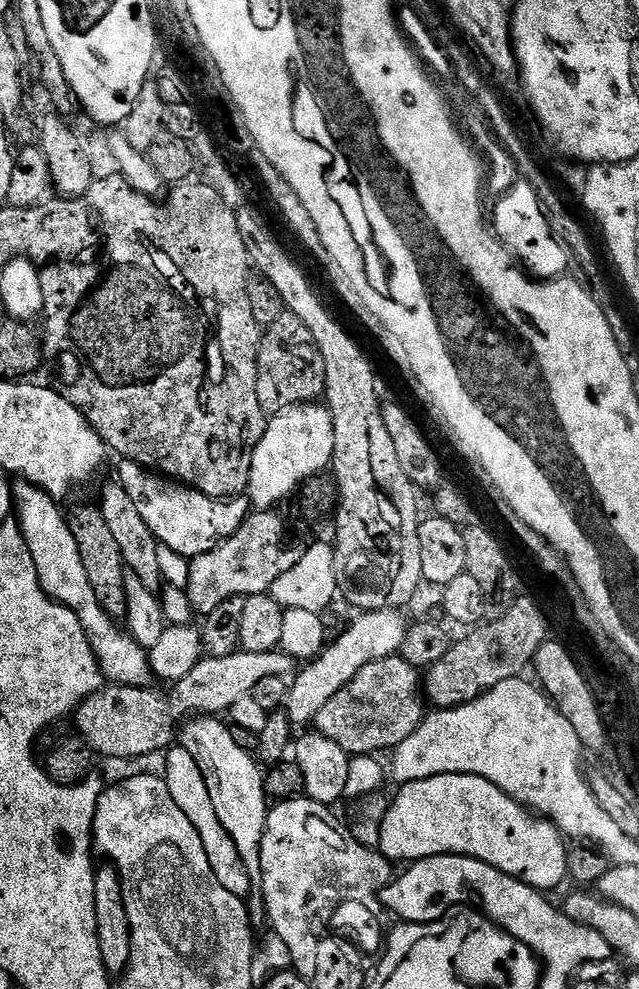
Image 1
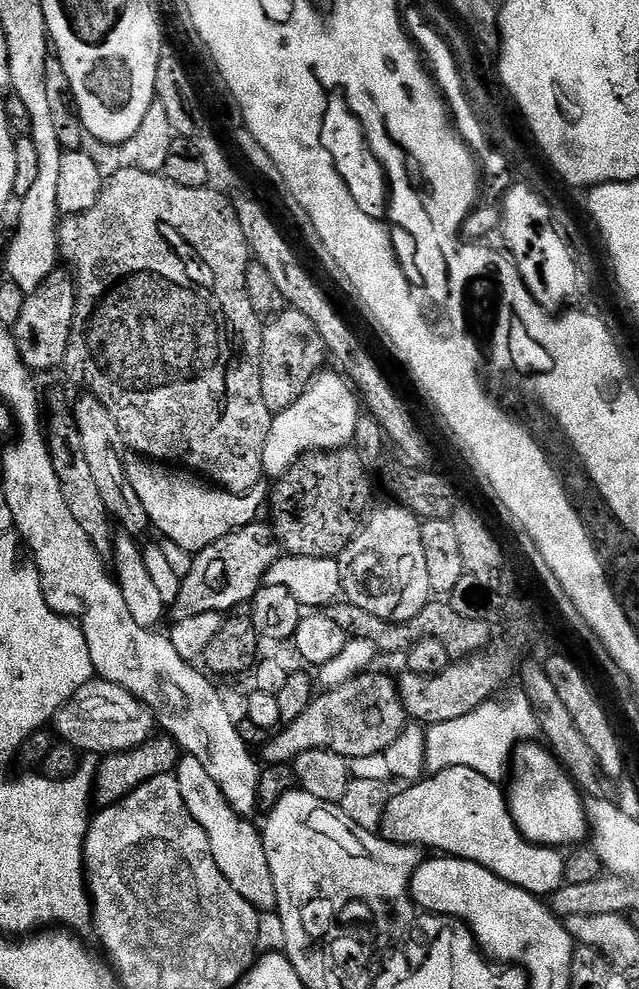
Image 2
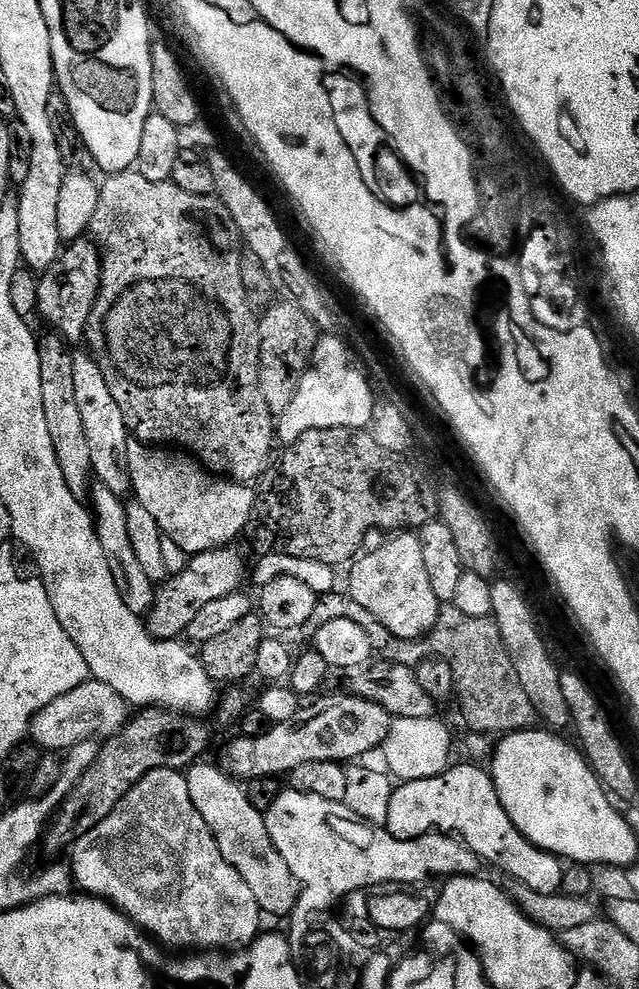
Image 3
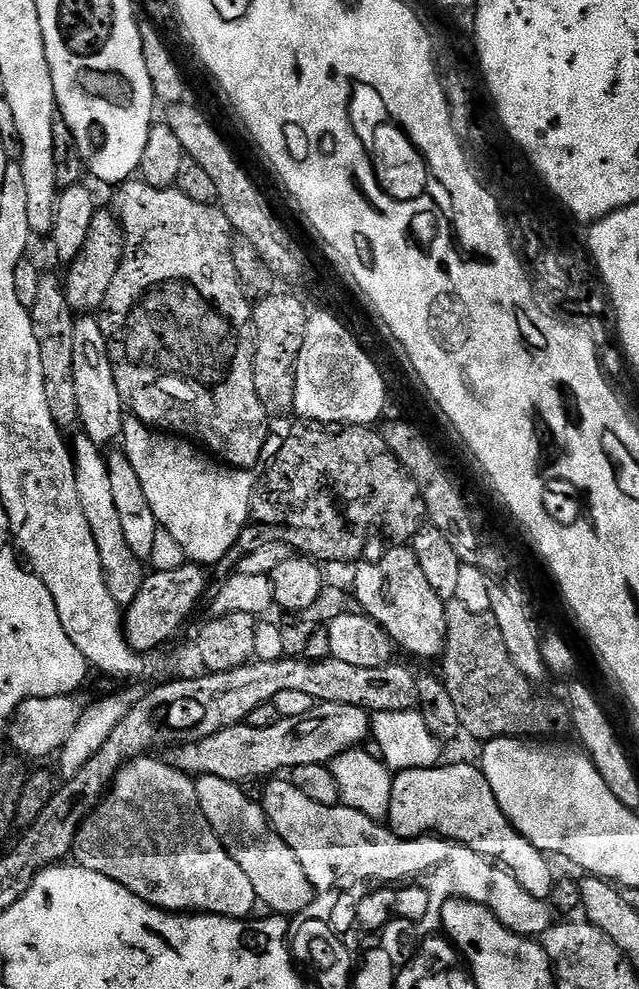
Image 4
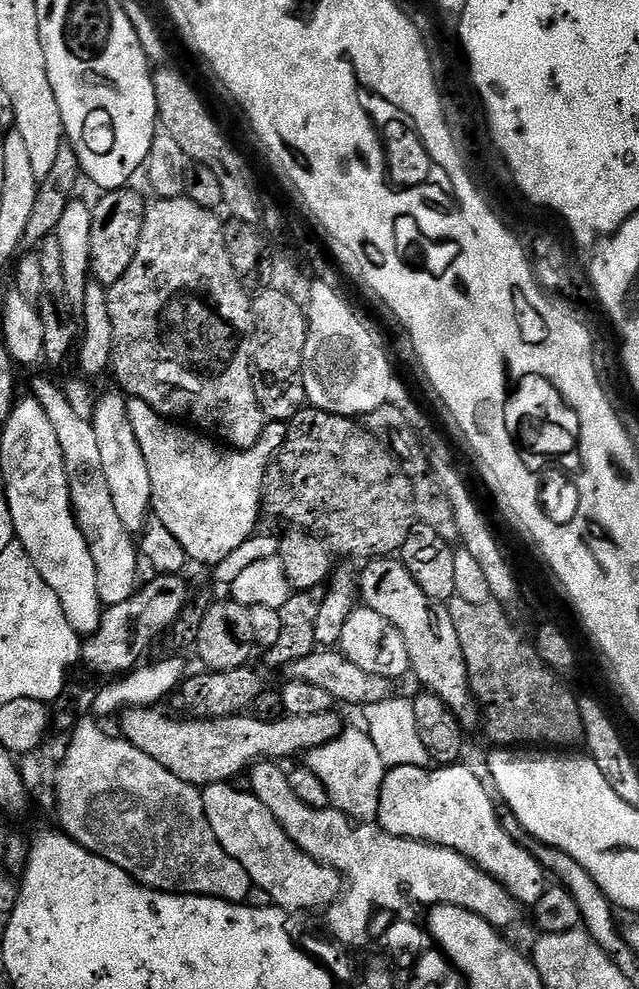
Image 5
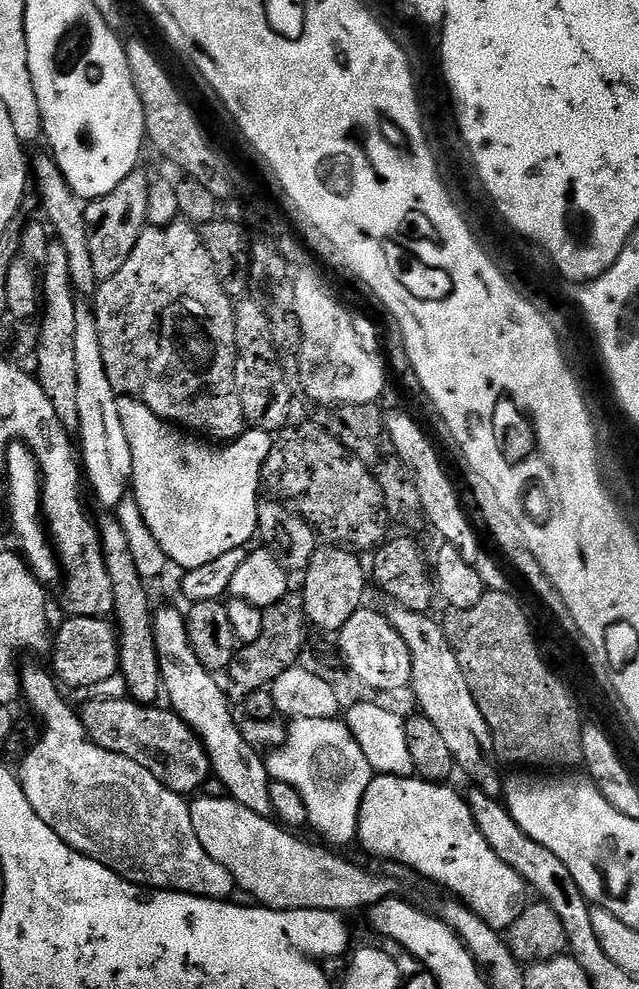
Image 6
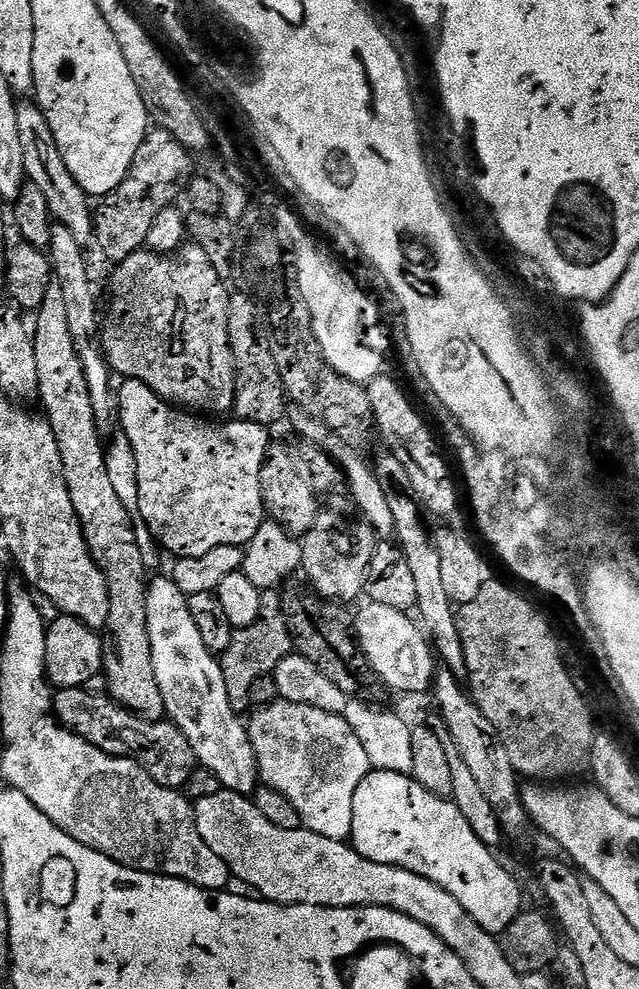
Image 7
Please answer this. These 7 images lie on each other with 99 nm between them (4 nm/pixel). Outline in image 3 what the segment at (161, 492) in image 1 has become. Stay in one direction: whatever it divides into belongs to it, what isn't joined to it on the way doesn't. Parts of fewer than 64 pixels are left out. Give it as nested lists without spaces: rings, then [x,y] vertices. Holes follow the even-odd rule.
[[[135,438],[129,439],[126,446],[126,462],[135,503],[146,506],[161,533],[178,542],[183,552],[195,554],[223,548],[245,531],[256,496],[247,483],[218,476],[183,451],[153,446]]]

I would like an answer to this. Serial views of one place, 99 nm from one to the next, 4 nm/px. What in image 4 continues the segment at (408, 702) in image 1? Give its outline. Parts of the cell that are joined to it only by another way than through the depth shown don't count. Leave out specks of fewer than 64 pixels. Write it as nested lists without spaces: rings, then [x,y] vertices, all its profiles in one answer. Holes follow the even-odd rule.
[[[317,703],[309,712],[298,718],[280,719],[274,726],[270,726],[270,730],[258,730],[247,722],[223,728],[218,734],[210,734],[210,738],[202,738],[193,744],[182,744],[171,749],[167,753],[166,760],[178,771],[185,772],[187,776],[193,778],[217,776],[233,782],[256,782],[261,778],[272,778],[277,774],[287,773],[298,766],[331,765],[332,760],[338,758],[343,752],[361,747],[369,736],[370,714],[366,710],[358,706]]]

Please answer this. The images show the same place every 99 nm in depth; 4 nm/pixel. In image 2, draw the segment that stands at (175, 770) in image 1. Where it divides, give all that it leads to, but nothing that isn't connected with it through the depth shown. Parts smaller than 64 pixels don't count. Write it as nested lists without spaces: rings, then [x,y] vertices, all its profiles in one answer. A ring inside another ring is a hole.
[[[184,754],[180,757],[174,773],[178,782],[178,790],[182,790],[182,802],[186,802],[186,810],[206,830],[206,838],[210,838],[210,850],[214,854],[214,862],[218,862],[218,870],[258,910],[275,909],[274,880],[270,874],[270,866],[266,862],[266,850],[264,849],[264,838],[259,827],[256,828],[249,819],[240,816],[226,802],[224,795],[206,774],[206,766],[198,762],[198,758]]]

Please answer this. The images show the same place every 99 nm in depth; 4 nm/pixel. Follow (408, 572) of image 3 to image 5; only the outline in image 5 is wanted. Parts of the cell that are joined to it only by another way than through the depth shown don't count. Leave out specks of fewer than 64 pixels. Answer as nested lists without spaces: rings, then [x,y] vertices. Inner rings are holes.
[[[396,558],[372,559],[363,565],[364,573],[358,576],[358,596],[362,601],[363,607],[374,610],[374,614],[382,614],[382,618],[390,621],[402,634],[402,642],[406,642],[408,651],[408,666],[411,675],[417,676],[424,683],[423,687],[427,691],[434,693],[446,706],[454,713],[456,719],[460,721],[460,727],[471,730],[472,727],[479,725],[482,720],[481,713],[478,711],[476,698],[472,694],[472,688],[468,685],[468,671],[466,670],[466,658],[462,654],[462,642],[458,642],[458,630],[454,630],[454,622],[450,618],[447,607],[443,603],[432,600],[414,582],[410,570],[400,563]]]

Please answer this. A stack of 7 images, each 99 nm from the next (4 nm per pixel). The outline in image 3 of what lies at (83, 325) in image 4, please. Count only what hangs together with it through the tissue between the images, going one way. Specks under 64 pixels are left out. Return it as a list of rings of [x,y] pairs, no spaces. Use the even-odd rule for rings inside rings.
[[[81,350],[80,353],[76,352],[73,355],[72,369],[75,387],[74,400],[89,445],[92,475],[115,496],[127,497],[132,492],[132,479],[126,462],[126,446],[130,439],[130,430],[125,422],[125,416],[122,414],[121,407],[114,402],[113,395],[106,386],[105,376],[91,353],[84,350]]]

